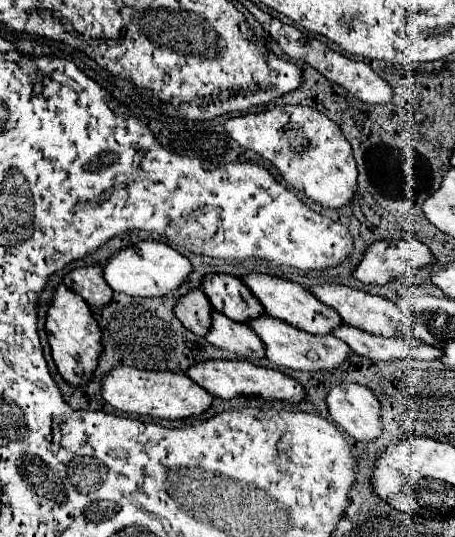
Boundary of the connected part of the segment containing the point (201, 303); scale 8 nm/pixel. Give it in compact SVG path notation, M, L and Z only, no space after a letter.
M201 289L187 293L177 303L177 317L181 319L181 323L185 323L185 327L189 327L189 331L193 331L199 337L205 337L209 333L213 321L211 313L213 313L213 305L209 303L207 295Z

